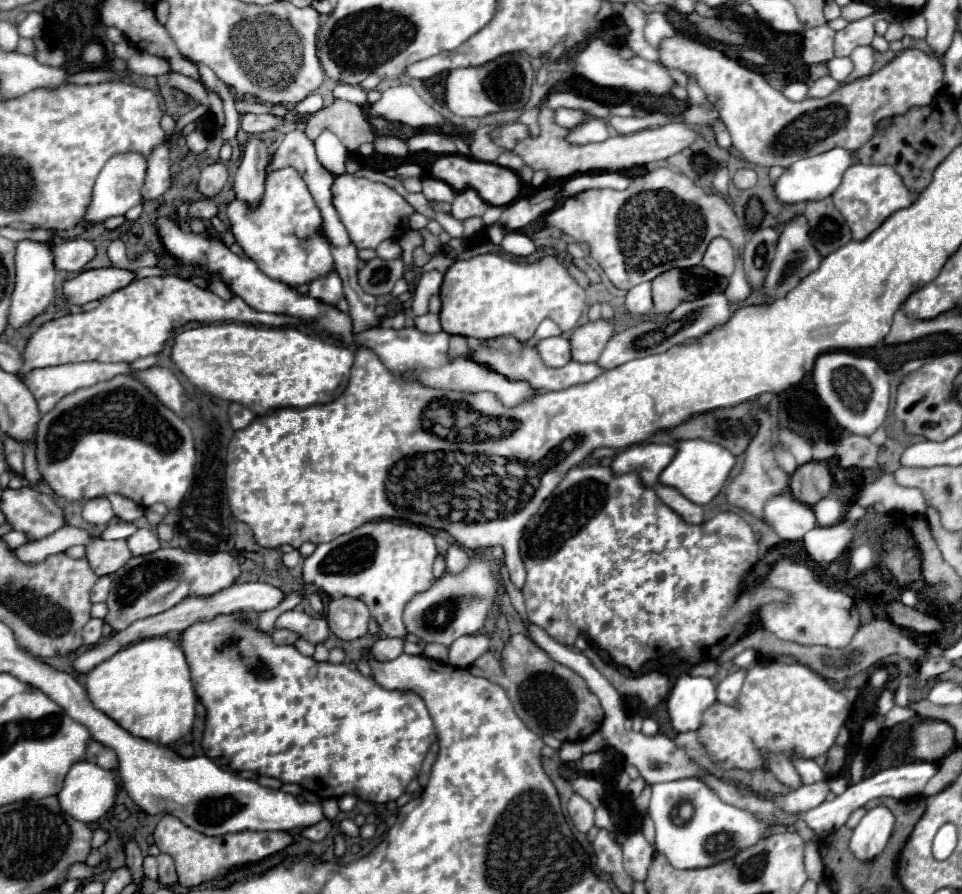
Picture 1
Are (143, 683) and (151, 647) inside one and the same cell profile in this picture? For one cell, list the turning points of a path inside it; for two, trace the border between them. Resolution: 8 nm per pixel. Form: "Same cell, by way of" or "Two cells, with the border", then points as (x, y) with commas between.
Same cell, by way of (146, 680)

